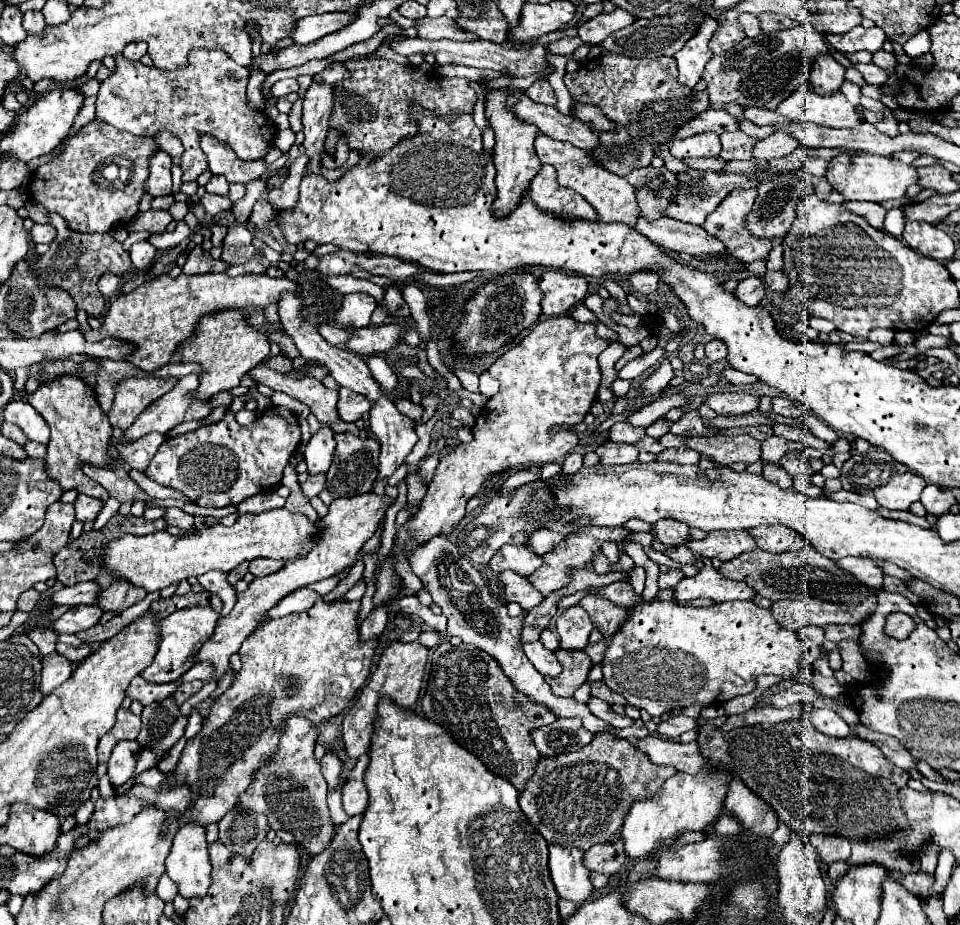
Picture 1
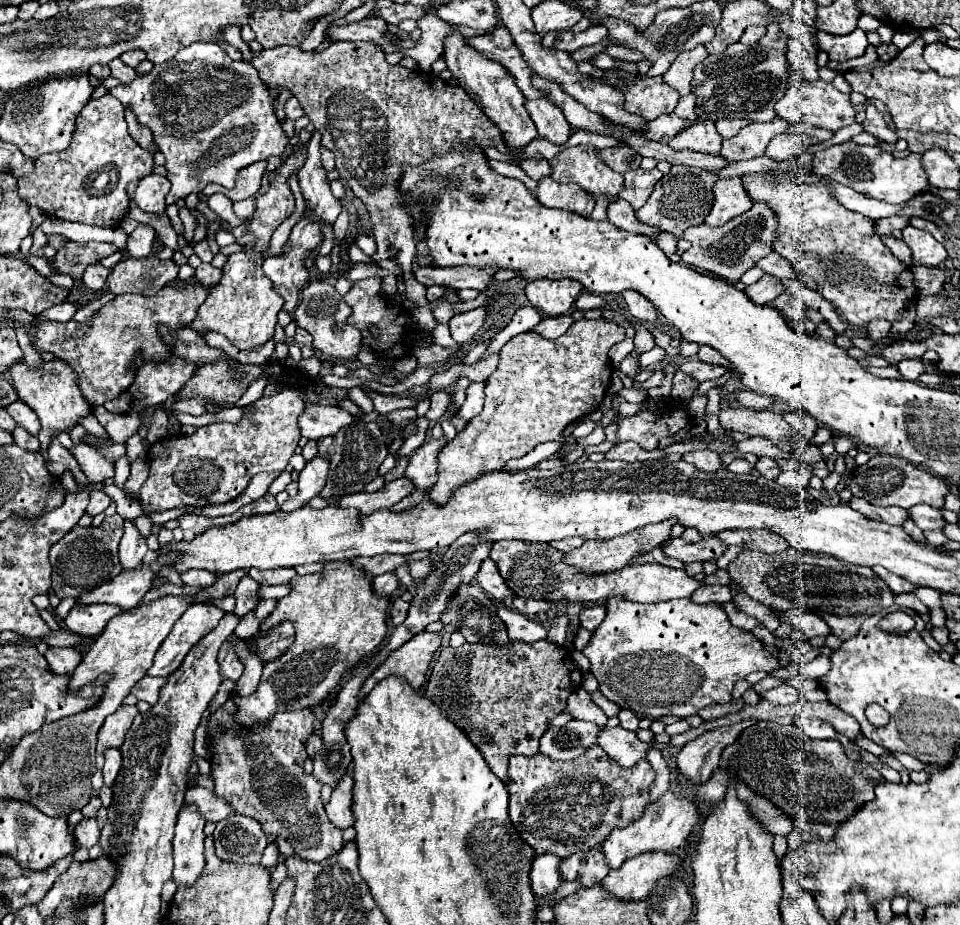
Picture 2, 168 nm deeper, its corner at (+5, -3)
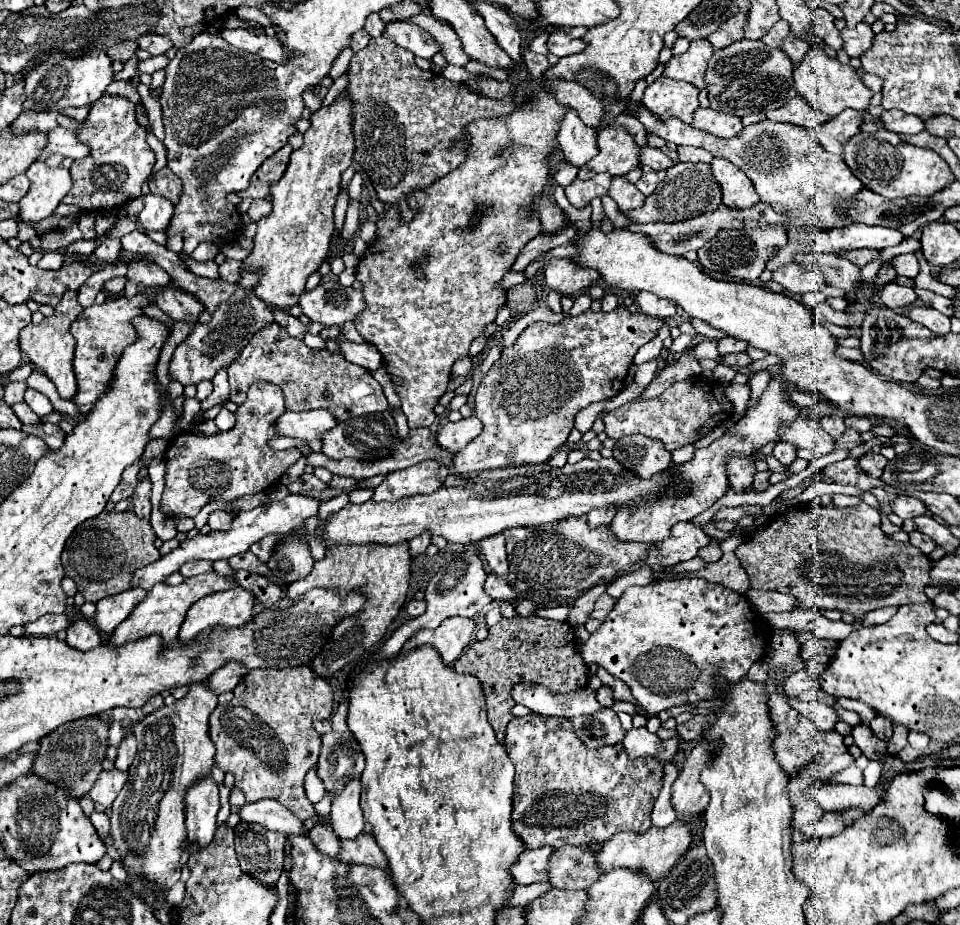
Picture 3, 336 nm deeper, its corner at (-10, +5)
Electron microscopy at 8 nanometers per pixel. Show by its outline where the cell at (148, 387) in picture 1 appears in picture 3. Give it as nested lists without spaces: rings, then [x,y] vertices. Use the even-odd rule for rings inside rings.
[[[238,286],[232,298],[228,298],[224,306],[216,308],[210,322],[196,324],[188,340],[176,348],[170,362],[170,378],[180,380],[184,386],[198,384],[202,380],[212,380],[220,368],[228,368],[242,354],[244,346],[248,346],[254,332],[262,330],[272,322],[274,322],[274,316],[268,304],[256,298],[256,294],[252,294],[250,288]]]

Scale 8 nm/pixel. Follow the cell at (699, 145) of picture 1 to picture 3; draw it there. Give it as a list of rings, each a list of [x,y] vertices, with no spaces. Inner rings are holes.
[[[698,108],[694,112],[692,126],[698,130],[706,130],[720,138],[732,138],[742,130],[742,122],[738,116],[716,112],[712,108]]]

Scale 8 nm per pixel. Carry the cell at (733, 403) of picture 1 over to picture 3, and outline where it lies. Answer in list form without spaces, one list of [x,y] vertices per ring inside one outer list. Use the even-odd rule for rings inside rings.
[[[798,418],[792,422],[792,426],[782,426],[780,436],[784,442],[792,442],[798,448],[812,450],[816,456],[834,452],[834,438],[826,434],[820,422],[814,418]]]

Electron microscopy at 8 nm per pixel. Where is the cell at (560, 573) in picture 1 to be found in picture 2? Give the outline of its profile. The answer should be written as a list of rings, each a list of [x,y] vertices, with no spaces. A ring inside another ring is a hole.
[[[665,520],[655,526],[641,526],[637,530],[631,530],[629,534],[623,534],[623,536],[617,536],[611,540],[587,540],[587,542],[583,542],[583,546],[565,554],[565,562],[569,562],[569,566],[575,566],[577,570],[581,570],[583,574],[609,574],[613,570],[621,570],[631,558],[635,558],[643,552],[649,552],[655,546],[661,546],[669,538],[669,530],[673,524],[675,524],[673,520]]]

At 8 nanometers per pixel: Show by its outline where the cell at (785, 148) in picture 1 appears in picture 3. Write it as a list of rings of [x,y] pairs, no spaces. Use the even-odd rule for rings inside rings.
[[[844,110],[842,114],[828,120],[824,126],[816,128],[816,142],[820,142],[824,150],[832,154],[842,154],[842,144],[860,132],[862,116],[864,112]]]

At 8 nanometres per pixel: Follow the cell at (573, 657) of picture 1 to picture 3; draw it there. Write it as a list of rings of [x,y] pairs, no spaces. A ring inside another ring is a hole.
[[[538,616],[502,618],[498,624],[490,626],[490,636],[486,640],[472,642],[464,650],[464,654],[454,662],[454,670],[480,678],[486,694],[488,722],[500,742],[504,742],[506,724],[512,720],[510,710],[514,700],[510,692],[514,684],[542,684],[552,692],[574,692],[588,684],[588,668],[578,654],[574,628],[568,622],[556,622]]]

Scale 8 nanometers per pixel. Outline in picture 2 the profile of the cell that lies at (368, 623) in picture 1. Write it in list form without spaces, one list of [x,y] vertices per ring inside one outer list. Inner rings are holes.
[[[387,572],[387,574],[381,574],[373,580],[373,592],[377,596],[389,596],[397,590],[399,586],[399,578],[395,576],[395,572]]]

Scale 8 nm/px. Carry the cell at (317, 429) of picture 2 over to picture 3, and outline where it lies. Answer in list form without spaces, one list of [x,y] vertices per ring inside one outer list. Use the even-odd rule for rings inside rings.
[[[308,410],[308,412],[284,412],[274,430],[278,436],[290,436],[300,440],[316,440],[326,430],[334,428],[338,422],[328,410]]]

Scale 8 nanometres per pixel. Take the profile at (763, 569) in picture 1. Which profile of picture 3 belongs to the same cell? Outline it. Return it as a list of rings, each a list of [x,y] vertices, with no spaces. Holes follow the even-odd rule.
[[[832,502],[808,506],[800,504],[784,512],[776,512],[770,518],[774,520],[768,520],[764,526],[750,532],[734,550],[740,566],[750,578],[752,588],[792,594],[802,610],[840,610],[852,616],[862,616],[884,606],[928,602],[924,588],[930,584],[930,560],[912,544],[894,542],[890,536],[886,536],[880,530],[882,516],[876,508],[864,502],[846,508],[836,508]]]

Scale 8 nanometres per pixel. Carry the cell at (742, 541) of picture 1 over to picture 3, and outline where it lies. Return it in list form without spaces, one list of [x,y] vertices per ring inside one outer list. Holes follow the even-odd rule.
[[[678,522],[672,526],[672,534],[664,542],[654,542],[650,546],[646,562],[658,566],[676,566],[678,562],[692,560],[696,550],[704,548],[708,542],[710,540],[700,526],[694,526],[692,522]]]

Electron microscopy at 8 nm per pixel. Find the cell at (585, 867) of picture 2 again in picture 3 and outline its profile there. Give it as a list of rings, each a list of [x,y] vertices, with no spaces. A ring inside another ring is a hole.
[[[562,846],[552,852],[548,884],[556,890],[586,890],[602,872],[594,862],[596,852],[578,846]]]

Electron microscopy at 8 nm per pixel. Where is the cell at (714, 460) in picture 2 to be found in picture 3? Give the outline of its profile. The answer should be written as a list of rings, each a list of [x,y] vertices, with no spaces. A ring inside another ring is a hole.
[[[732,456],[728,462],[728,478],[730,478],[730,488],[734,492],[746,492],[752,486],[756,474],[756,466],[752,458],[744,456]]]

